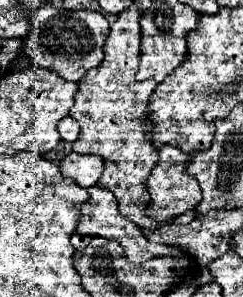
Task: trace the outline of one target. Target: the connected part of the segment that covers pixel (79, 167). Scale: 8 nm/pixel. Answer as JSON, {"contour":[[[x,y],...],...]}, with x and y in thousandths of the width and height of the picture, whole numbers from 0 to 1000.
{"contour":[[[292,512],[251,539],[251,579],[292,599],[309,620],[366,633],[391,626],[416,579],[424,579],[424,539],[407,525],[366,525],[366,519],[317,519]]]}

